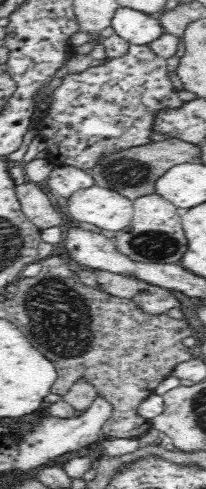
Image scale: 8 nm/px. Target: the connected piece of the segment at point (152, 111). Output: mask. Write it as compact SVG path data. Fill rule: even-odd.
M132 45L129 47L127 55L120 56L119 58L111 59L104 65L87 68L80 73L61 74L57 83L53 85L52 100L48 107L47 117L38 123L38 132L47 143L48 159L57 166L73 166L82 170L90 170L104 155L111 152L126 150L132 147L142 146L153 142L151 134L155 133L155 117L157 117L159 110L175 110L184 104L179 96L177 90L173 86L173 81L167 74L168 67L166 60L159 55L156 55L151 49L150 45Z

